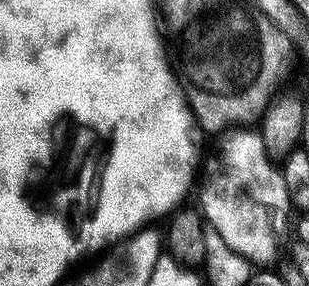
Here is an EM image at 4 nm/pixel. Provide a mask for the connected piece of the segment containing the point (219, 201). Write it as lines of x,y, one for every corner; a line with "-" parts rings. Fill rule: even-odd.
231,128
226,131
218,139
219,142
219,151
216,154
211,154
207,158
207,163
202,163
201,166
201,181
197,186
197,194
199,190
199,203
197,203
198,209
201,211
206,225
210,229
216,230
221,236
221,240
225,240
225,244
229,244
229,248
233,248
233,252
240,254
242,258
246,258
248,262
252,264
258,264
258,262
271,262
279,254
279,241
283,238
283,233
288,233
289,222
287,226
287,213
292,213
293,207
291,201
289,200
289,192
285,188
285,180
283,179
283,171
278,165
275,166
273,163
272,155
267,153
265,144
263,143
263,138
259,135
258,129
255,128

